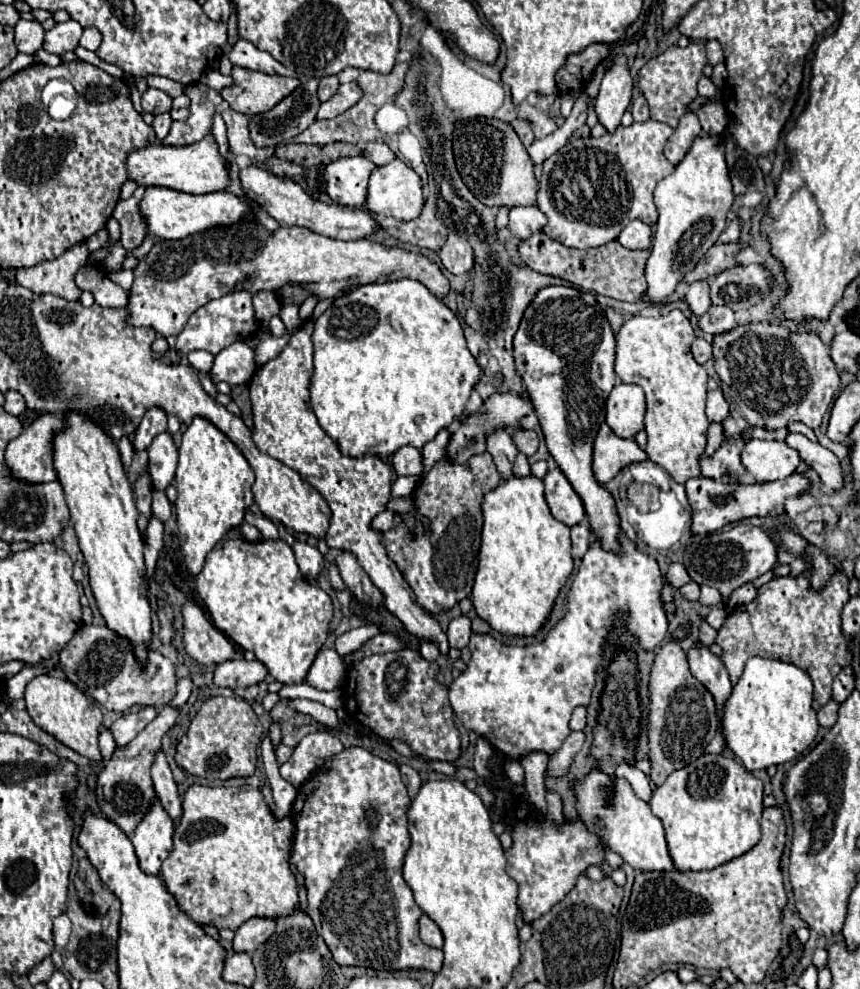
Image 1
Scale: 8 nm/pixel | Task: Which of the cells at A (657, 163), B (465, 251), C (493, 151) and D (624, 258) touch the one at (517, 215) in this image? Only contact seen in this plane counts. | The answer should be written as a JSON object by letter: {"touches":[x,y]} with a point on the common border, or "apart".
{"A":{"touches":[544,215]},"B":"apart","C":{"touches":[523,205]},"D":{"touches":[530,235]}}

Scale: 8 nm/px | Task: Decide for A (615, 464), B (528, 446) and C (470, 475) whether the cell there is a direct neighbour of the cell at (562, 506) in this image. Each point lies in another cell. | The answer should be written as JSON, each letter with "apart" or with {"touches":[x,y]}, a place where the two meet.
{"A":"apart","B":"apart","C":"apart"}

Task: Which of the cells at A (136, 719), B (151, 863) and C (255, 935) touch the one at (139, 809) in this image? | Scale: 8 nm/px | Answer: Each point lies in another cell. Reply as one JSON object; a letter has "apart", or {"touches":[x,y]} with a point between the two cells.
{"A":{"touches":[139,731]},"B":{"touches":[143,817]},"C":"apart"}

